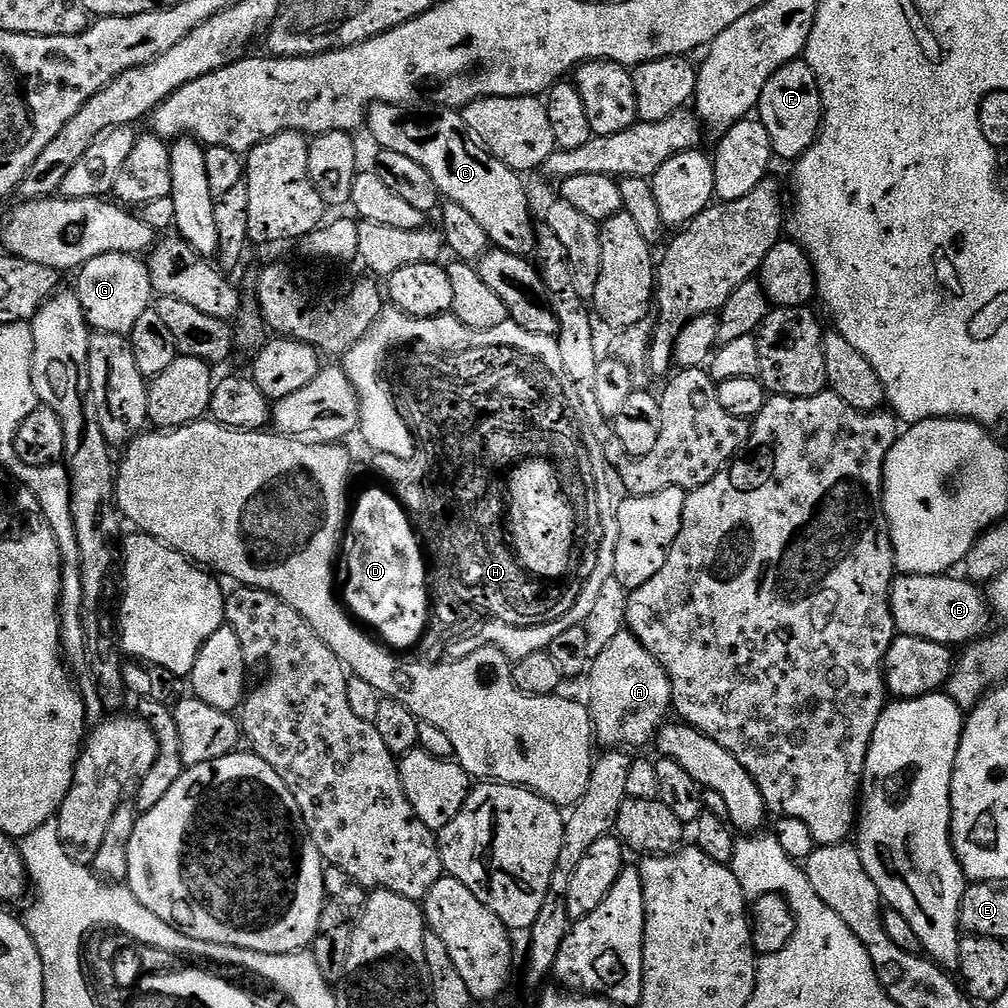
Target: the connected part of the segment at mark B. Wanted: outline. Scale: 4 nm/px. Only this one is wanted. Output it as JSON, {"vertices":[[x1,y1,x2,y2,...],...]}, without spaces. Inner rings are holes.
{"vertices":[[900,574,888,591,894,626,901,636,926,638,949,646,967,646,989,631,990,604,977,585,956,574]]}

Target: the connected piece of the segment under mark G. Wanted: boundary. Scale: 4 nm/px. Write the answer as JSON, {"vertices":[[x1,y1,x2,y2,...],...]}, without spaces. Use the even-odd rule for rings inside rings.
{"vertices":[[102,254,86,262,75,273,74,291,88,319,89,329,110,336,124,336,131,333,134,322,149,311,154,300,152,283,148,277,145,261,139,256,126,254]]}

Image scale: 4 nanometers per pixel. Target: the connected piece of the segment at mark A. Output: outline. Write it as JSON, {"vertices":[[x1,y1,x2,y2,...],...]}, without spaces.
{"vertices":[[620,631,597,657,590,660,587,680,586,707,592,719,592,731,595,739,605,744,605,749,633,750,632,748,640,748,643,744,651,745,655,741,656,733,665,723,664,715,672,708,672,687,660,663,632,637,631,632]]}

